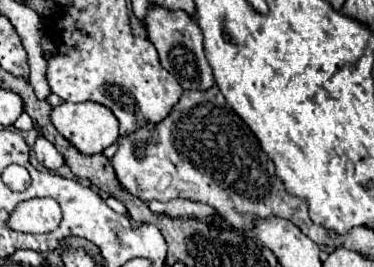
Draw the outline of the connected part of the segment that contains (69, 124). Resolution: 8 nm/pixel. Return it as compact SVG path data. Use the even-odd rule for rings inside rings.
M95 102L59 104L51 112L51 122L59 130L59 134L63 134L63 138L67 142L71 142L85 156L103 152L107 146L111 146L119 138L119 132L117 132L119 122L117 122L117 118L113 116L113 112L109 108L105 108L103 104L95 104Z

